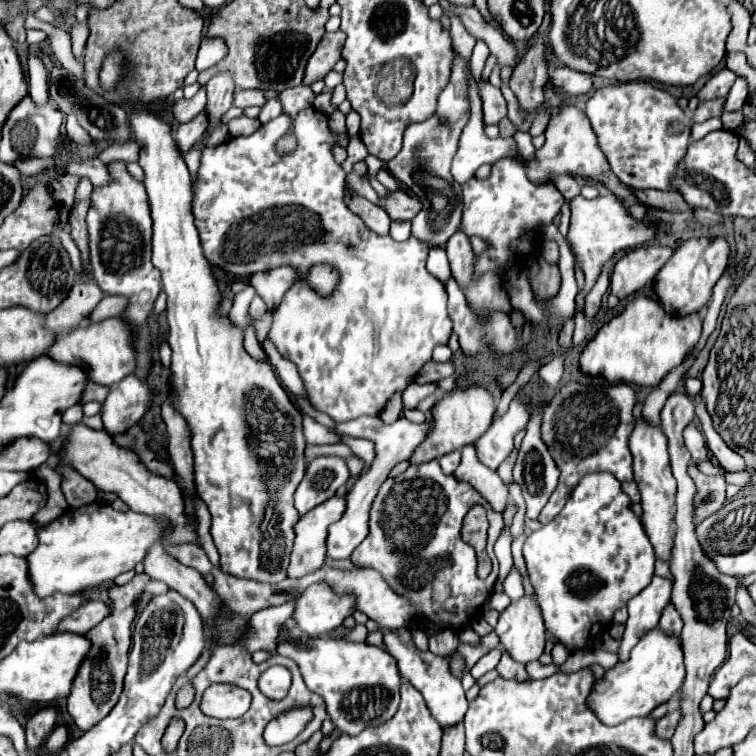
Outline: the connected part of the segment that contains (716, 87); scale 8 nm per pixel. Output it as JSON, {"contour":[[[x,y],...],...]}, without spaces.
{"contour":[[[725,68],[725,70],[713,74],[713,76],[705,82],[705,86],[697,92],[697,98],[699,98],[701,102],[703,102],[703,100],[713,100],[713,98],[725,98],[725,96],[729,94],[733,82],[735,82],[735,74]]]}

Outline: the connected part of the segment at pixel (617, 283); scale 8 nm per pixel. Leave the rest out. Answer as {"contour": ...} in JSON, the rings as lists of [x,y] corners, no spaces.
{"contour":[[[641,246],[627,252],[617,260],[611,274],[611,294],[619,300],[641,290],[645,284],[653,282],[659,270],[673,256],[671,248],[665,246]]]}

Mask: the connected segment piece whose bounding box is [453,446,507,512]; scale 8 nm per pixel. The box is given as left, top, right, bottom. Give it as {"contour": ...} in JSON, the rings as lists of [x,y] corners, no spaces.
{"contour":[[[465,446],[465,450],[461,450],[461,464],[457,466],[453,476],[457,480],[469,482],[491,504],[493,510],[497,510],[497,512],[505,510],[507,486],[503,484],[503,480],[499,478],[497,472],[489,470],[487,466],[483,466],[477,460],[473,446]]]}

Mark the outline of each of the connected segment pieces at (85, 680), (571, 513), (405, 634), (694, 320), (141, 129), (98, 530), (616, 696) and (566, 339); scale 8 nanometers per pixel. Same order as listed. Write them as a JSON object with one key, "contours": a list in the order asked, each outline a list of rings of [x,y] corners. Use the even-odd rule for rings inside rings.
{"contours":[[[[137,574],[125,586],[111,586],[109,588],[109,596],[113,600],[111,614],[103,622],[99,622],[99,626],[95,626],[95,630],[91,630],[87,634],[93,642],[93,648],[91,648],[89,656],[85,658],[83,666],[79,668],[79,674],[73,682],[71,694],[67,698],[67,712],[75,720],[77,728],[83,732],[91,730],[95,724],[99,724],[109,714],[109,710],[115,708],[115,702],[119,700],[119,696],[123,692],[123,678],[127,672],[127,654],[129,654],[129,646],[131,646],[131,622],[137,612],[137,600],[141,598],[143,588],[149,580],[151,578],[147,574]]],[[[587,474],[553,522],[525,540],[523,556],[529,580],[539,594],[547,632],[569,652],[583,650],[589,640],[601,636],[617,608],[625,606],[653,578],[655,552],[629,504],[615,476]]],[[[385,628],[383,634],[385,634],[385,648],[389,650],[391,656],[397,658],[401,676],[407,682],[411,682],[411,686],[417,688],[423,694],[423,698],[425,698],[425,702],[427,702],[427,706],[431,710],[431,716],[441,726],[457,724],[467,712],[467,698],[465,698],[465,690],[461,688],[461,680],[451,676],[447,660],[443,656],[437,656],[437,654],[431,654],[431,652],[421,652],[413,644],[411,630],[407,630],[407,628],[403,628],[403,630],[387,630]]],[[[639,296],[627,304],[627,308],[611,318],[597,336],[587,344],[581,354],[581,370],[589,374],[601,374],[609,382],[629,382],[639,386],[657,386],[663,378],[685,362],[689,352],[699,344],[703,332],[703,320],[699,314],[671,316],[661,302]]],[[[139,108],[131,114],[131,128],[133,128],[133,136],[135,140],[141,144],[141,154],[139,154],[139,164],[145,170],[145,188],[147,188],[147,196],[149,196],[149,204],[151,204],[151,218],[153,218],[153,266],[161,270],[161,278],[163,278],[163,290],[167,292],[167,320],[169,320],[169,344],[173,350],[173,362],[171,362],[171,386],[175,390],[175,398],[177,398],[177,408],[183,414],[183,418],[187,418],[187,424],[193,432],[193,440],[191,440],[191,448],[195,454],[195,486],[197,492],[201,496],[201,500],[207,504],[211,516],[213,516],[213,524],[211,524],[211,534],[215,540],[215,546],[221,554],[219,560],[219,568],[231,576],[237,578],[251,578],[257,582],[281,582],[287,578],[287,562],[289,562],[289,554],[293,548],[293,540],[295,540],[295,522],[299,520],[299,514],[293,506],[293,492],[297,488],[297,484],[301,482],[303,474],[305,474],[305,436],[301,430],[301,412],[299,408],[295,408],[293,400],[289,398],[287,390],[281,386],[281,382],[277,380],[275,372],[271,370],[269,364],[261,364],[257,360],[253,360],[245,348],[243,348],[243,334],[233,328],[229,324],[227,318],[217,316],[217,306],[221,302],[221,294],[217,290],[213,272],[211,272],[211,264],[207,262],[207,258],[203,256],[201,250],[201,242],[199,242],[199,234],[197,228],[193,224],[193,214],[191,214],[191,202],[193,202],[193,192],[191,192],[191,178],[189,178],[189,170],[183,162],[183,156],[179,154],[179,148],[171,136],[171,128],[169,124],[165,124],[165,120],[153,112],[149,112],[147,108]],[[265,510],[269,510],[269,514],[275,514],[277,518],[271,518],[269,524],[265,522]]],[[[89,504],[79,510],[67,510],[57,520],[49,522],[43,530],[39,530],[39,546],[27,556],[29,562],[29,578],[35,588],[35,594],[49,596],[53,592],[65,592],[75,594],[85,588],[95,588],[105,582],[113,582],[119,574],[135,570],[139,562],[143,562],[143,556],[147,556],[147,550],[155,542],[161,542],[165,536],[169,536],[173,530],[171,522],[165,516],[145,516],[137,512],[117,512],[109,504]]],[[[657,628],[647,632],[631,650],[631,658],[627,662],[617,662],[605,672],[603,680],[595,682],[589,706],[595,710],[599,720],[607,726],[615,726],[635,716],[649,716],[659,704],[667,702],[681,688],[685,678],[681,648],[681,638],[675,634],[667,634]]],[[[567,320],[559,332],[559,344],[563,348],[571,348],[573,346],[573,328],[575,328],[575,322],[573,320]]]]}

